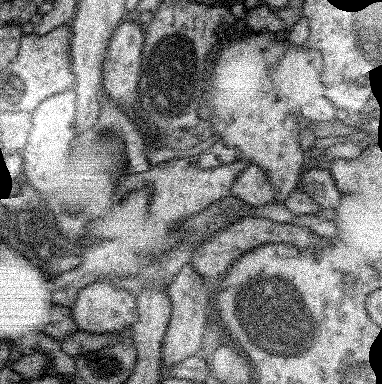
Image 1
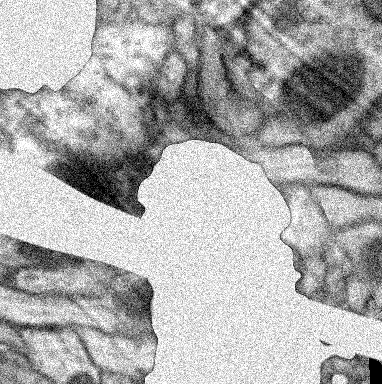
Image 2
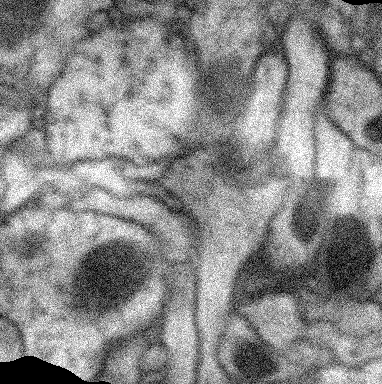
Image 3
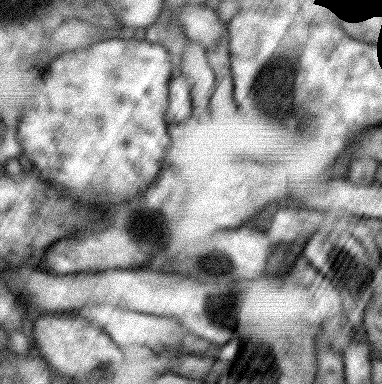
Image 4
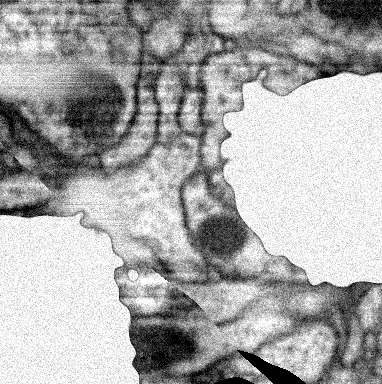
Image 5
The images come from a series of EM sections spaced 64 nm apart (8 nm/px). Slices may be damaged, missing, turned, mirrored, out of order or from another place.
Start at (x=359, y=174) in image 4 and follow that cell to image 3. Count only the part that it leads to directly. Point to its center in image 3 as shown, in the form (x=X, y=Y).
(x=156, y=357)

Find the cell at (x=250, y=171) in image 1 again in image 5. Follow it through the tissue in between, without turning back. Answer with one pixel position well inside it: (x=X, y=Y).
(x=190, y=114)

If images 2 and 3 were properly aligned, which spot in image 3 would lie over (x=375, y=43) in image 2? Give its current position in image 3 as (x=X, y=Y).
(x=44, y=333)

